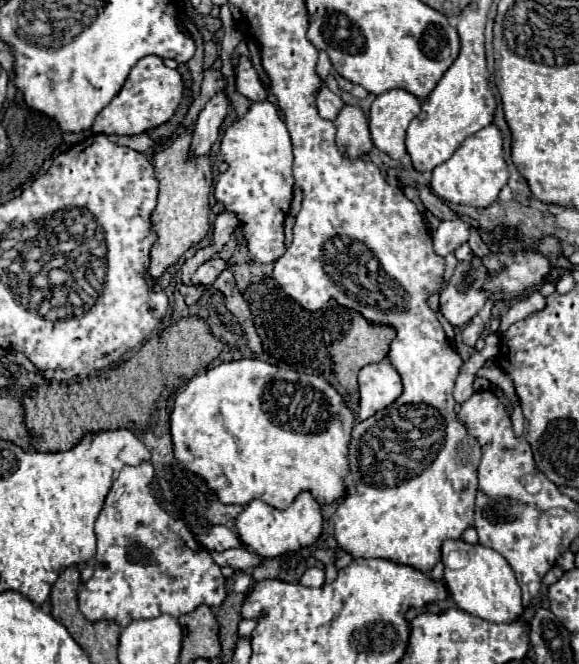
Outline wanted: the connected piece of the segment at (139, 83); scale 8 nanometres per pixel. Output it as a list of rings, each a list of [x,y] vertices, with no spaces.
[[[146,56],[130,70],[122,90],[114,96],[114,100],[96,116],[92,132],[136,136],[152,128],[158,128],[172,118],[172,114],[176,112],[182,100],[182,92],[184,92],[184,84],[178,70],[166,68],[158,56]]]

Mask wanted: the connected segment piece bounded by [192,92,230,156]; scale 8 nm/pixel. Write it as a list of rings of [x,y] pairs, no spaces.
[[[218,92],[206,104],[206,108],[200,112],[200,116],[194,124],[194,130],[192,130],[194,132],[194,138],[192,138],[192,154],[194,156],[210,152],[212,144],[220,136],[220,128],[228,114],[230,114],[230,100],[228,100],[226,92]]]

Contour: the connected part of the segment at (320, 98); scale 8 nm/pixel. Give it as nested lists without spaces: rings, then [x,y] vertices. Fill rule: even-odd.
[[[322,84],[322,88],[316,92],[316,108],[318,108],[318,114],[324,118],[324,120],[334,120],[338,110],[344,106],[344,102],[340,100],[340,96],[336,96],[334,92],[330,92],[326,88],[326,84]]]

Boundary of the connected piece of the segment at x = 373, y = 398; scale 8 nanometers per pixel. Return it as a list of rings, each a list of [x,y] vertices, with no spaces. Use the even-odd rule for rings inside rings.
[[[388,360],[364,366],[358,376],[358,386],[360,386],[358,420],[374,416],[378,410],[384,410],[402,394],[400,374]]]

